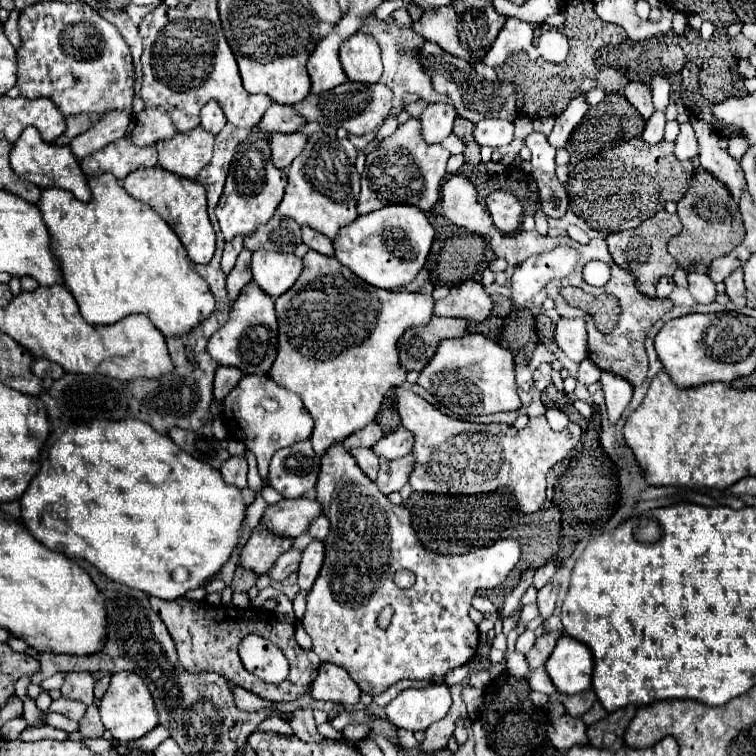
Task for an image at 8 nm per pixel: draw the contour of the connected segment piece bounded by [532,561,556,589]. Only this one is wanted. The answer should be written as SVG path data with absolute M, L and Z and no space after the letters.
M548 561L546 565L542 565L542 567L534 573L534 583L532 583L532 585L534 585L536 589L542 589L542 587L554 577L554 573L556 573L556 565L554 565L552 561Z

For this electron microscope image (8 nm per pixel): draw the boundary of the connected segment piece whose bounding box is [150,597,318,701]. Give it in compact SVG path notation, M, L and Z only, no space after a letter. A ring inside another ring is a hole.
M150 597L150 605L160 615L164 625L168 627L168 633L172 635L172 639L176 643L176 651L178 651L182 665L192 673L196 673L196 671L218 673L218 675L230 679L232 683L236 683L264 699L270 699L270 701L296 701L304 693L310 691L312 681L316 679L318 669L314 669L314 665L306 657L306 653L298 647L298 643L294 639L294 625L280 621L272 611L256 609L256 607L248 607L248 609L212 607L212 605L198 603L198 601L188 601L186 597L174 599L174 601ZM248 633L256 633L266 639L272 639L284 651L284 655L290 661L290 675L286 681L282 681L278 685L264 683L254 673L244 669L244 665L240 663L240 657L238 657L238 643Z

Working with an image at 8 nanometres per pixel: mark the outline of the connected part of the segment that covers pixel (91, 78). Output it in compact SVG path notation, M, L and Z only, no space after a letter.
M44 1L34 3L20 11L18 31L22 37L22 49L18 51L18 87L24 97L38 99L48 97L62 111L62 115L78 113L98 113L106 111L132 111L134 97L134 69L132 55L118 33L118 29L108 23L100 13L82 3L62 3L62 1Z

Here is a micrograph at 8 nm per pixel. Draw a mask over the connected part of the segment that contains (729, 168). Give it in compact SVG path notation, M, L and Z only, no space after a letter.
M692 117L690 123L696 131L700 147L700 165L708 169L716 179L720 179L730 189L732 197L740 201L740 193L744 187L744 173L740 169L740 163L734 157L730 157L724 149L720 149L718 135L710 123L696 117Z

